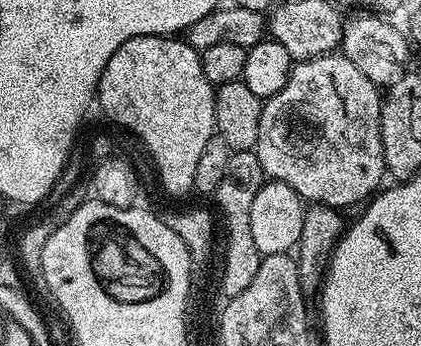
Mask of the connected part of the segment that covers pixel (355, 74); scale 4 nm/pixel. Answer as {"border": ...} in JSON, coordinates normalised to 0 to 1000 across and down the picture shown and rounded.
{"border":[[[777,156],[753,162],[739,173],[705,176],[691,194],[684,237],[675,237],[675,260],[665,260],[653,277],[639,280],[622,303],[622,327],[618,329],[618,387],[613,390],[613,465],[622,483],[625,500],[644,520],[663,520],[684,538],[694,538],[694,549],[703,549],[703,561],[715,566],[720,581],[743,584],[748,590],[777,590],[781,601],[800,601],[805,607],[824,607],[838,590],[857,592],[862,584],[876,581],[910,540],[912,523],[919,517],[922,500],[917,471],[912,468],[912,422],[907,419],[907,367],[903,364],[903,341],[907,338],[910,280],[903,275],[900,246],[888,243],[874,225],[874,214],[855,205],[855,191],[846,191],[846,179],[836,179],[810,156]]]}

